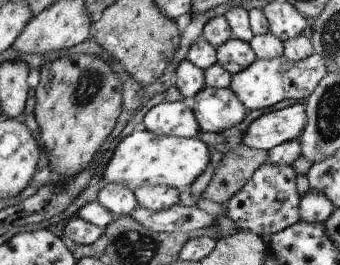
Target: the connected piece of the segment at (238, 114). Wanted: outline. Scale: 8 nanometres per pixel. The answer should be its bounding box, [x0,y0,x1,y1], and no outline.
[189,87,246,132]

